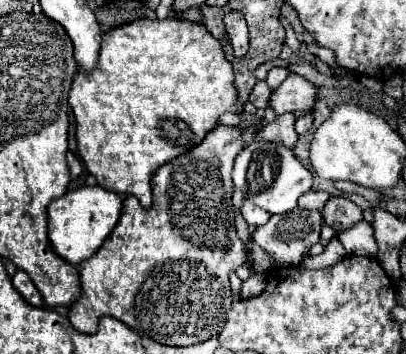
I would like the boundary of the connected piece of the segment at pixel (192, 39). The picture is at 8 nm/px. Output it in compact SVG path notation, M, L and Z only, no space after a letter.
M177 18L137 20L137 24L125 24L125 28L117 28L117 32L109 32L109 36L103 34L103 44L101 44L101 52L99 52L99 66L91 74L77 72L77 76L73 80L73 86L71 86L71 92L69 92L69 104L73 108L75 122L77 122L77 144L79 144L77 152L79 152L81 160L85 162L87 170L97 178L97 184L101 188L107 188L109 192L117 192L121 196L135 196L145 210L151 208L153 172L159 170L169 160L189 152L197 144L201 144L203 138L219 124L221 114L225 114L225 112L241 114L243 112L243 104L237 100L237 92L235 92L235 86L233 86L233 66L225 58L221 42L217 38L213 38L213 34L203 24L177 20Z

